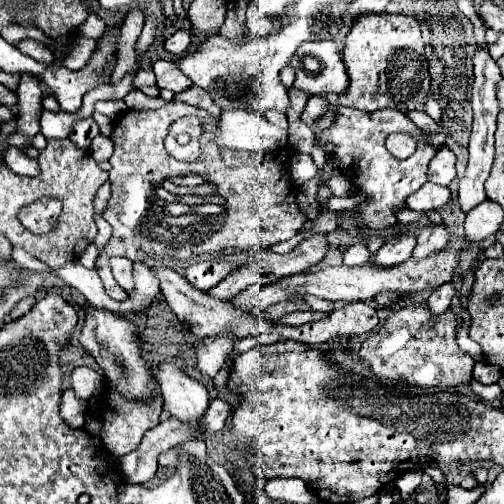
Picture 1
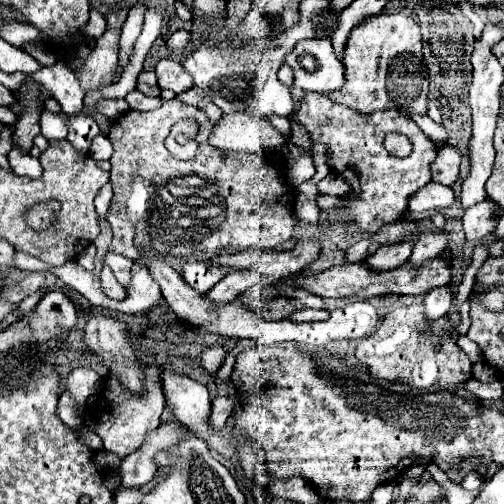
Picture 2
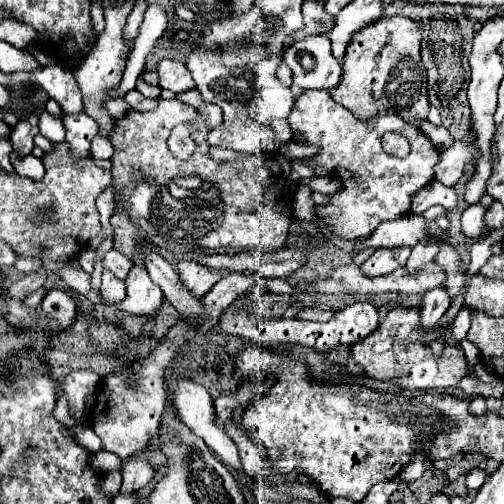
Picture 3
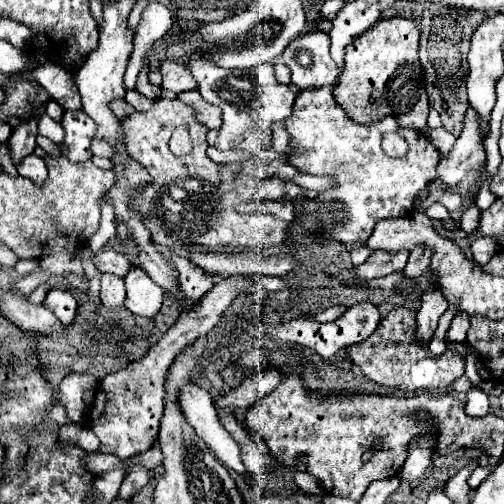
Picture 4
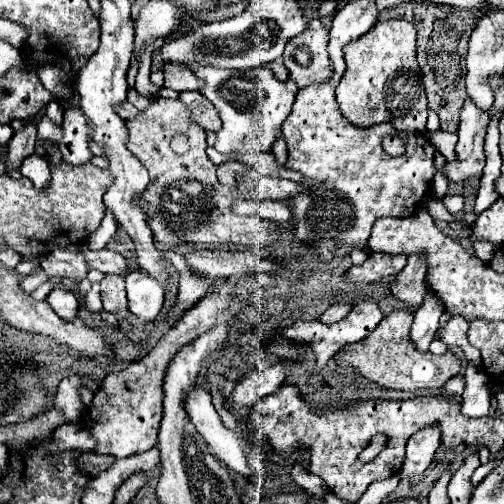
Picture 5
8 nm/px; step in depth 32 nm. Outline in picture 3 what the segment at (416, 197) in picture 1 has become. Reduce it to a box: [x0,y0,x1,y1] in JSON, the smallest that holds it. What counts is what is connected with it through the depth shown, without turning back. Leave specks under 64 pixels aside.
[412,182,460,214]

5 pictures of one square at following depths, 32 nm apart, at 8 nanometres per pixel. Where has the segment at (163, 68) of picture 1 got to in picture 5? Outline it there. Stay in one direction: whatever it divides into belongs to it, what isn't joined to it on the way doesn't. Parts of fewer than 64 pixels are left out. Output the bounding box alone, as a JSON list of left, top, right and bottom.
[164,64,204,92]

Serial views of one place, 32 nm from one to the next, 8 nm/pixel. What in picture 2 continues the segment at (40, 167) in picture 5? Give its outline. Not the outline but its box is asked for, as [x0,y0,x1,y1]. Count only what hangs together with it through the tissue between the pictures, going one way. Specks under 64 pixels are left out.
[8,148,42,178]

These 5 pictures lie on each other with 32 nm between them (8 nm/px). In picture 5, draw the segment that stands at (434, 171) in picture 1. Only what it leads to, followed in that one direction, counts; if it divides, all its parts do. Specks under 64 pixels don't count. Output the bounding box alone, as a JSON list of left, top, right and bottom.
[444,98,492,180]

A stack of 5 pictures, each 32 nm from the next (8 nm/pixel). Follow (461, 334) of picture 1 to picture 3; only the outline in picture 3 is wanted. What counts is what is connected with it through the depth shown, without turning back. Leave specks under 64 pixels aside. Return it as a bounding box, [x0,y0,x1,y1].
[460,339,481,380]

